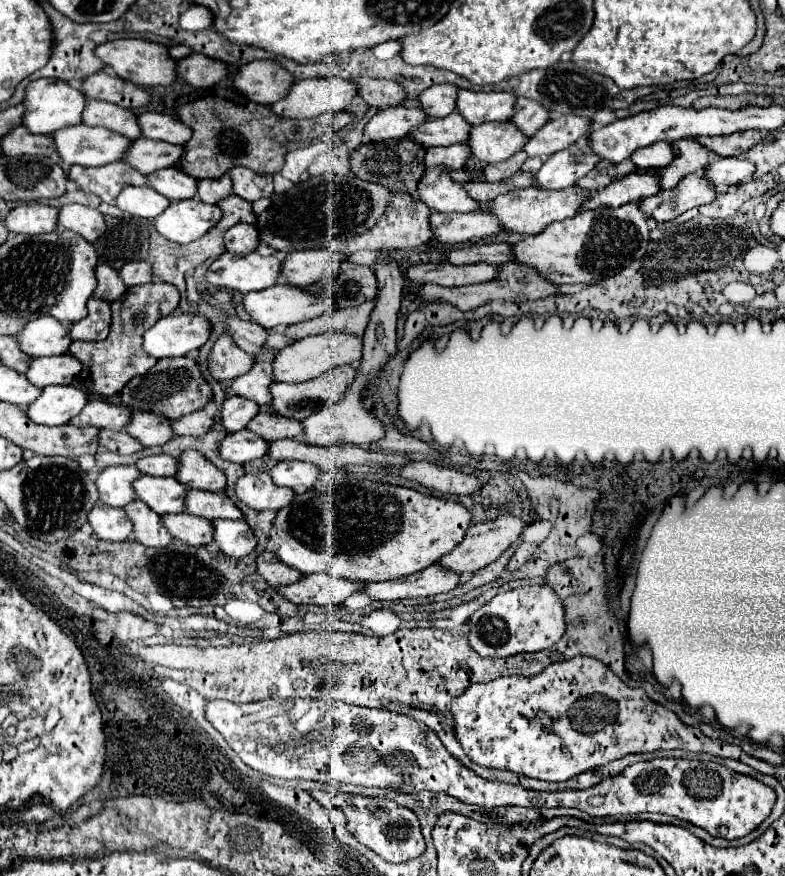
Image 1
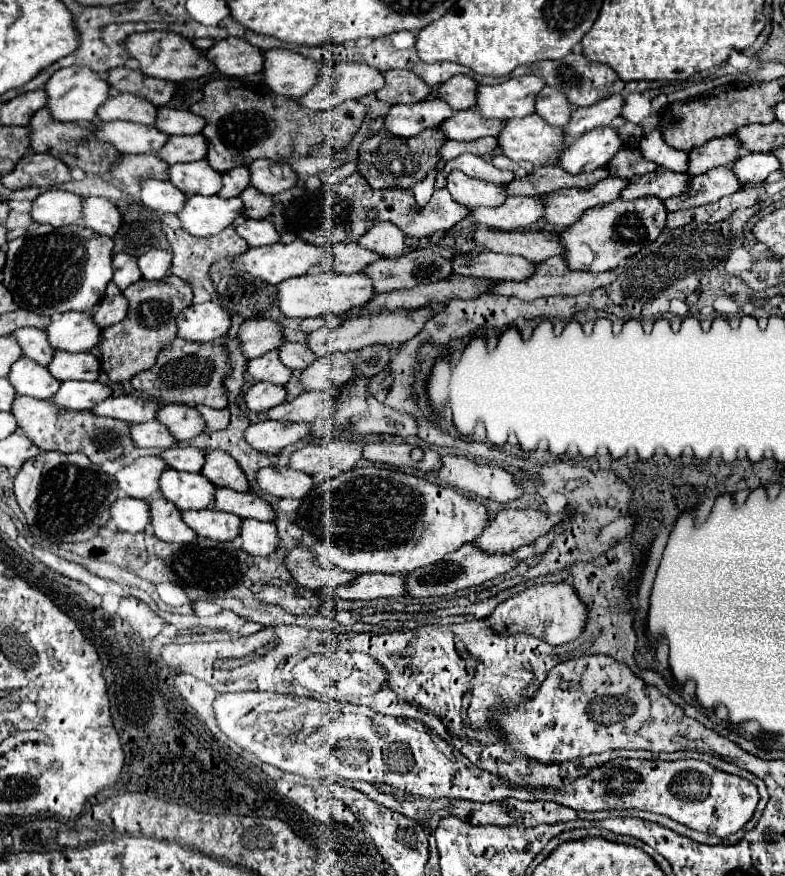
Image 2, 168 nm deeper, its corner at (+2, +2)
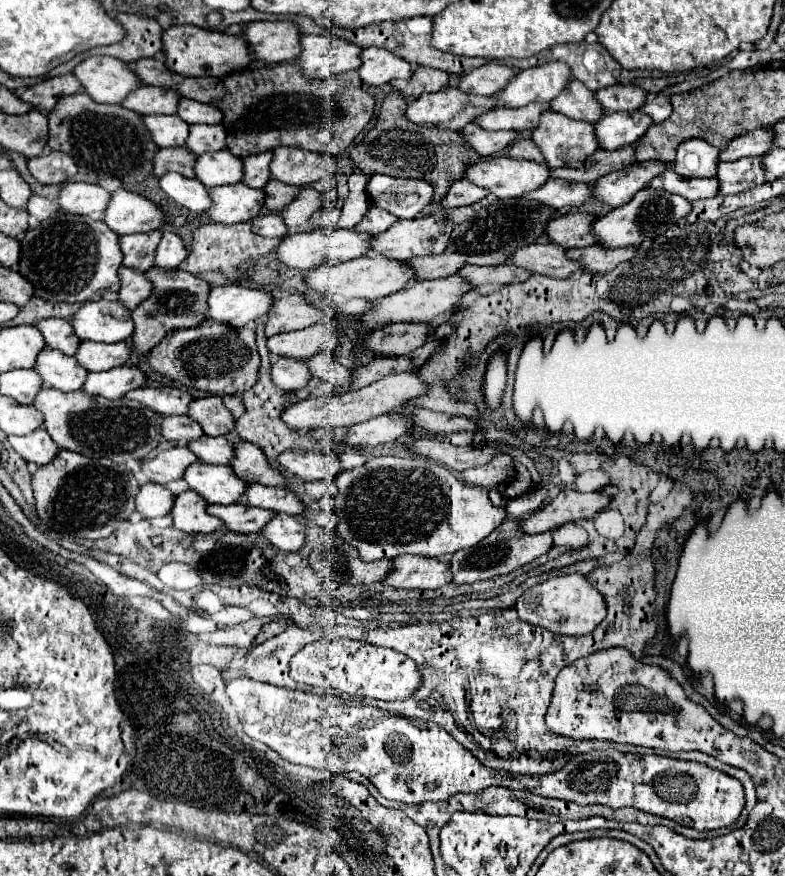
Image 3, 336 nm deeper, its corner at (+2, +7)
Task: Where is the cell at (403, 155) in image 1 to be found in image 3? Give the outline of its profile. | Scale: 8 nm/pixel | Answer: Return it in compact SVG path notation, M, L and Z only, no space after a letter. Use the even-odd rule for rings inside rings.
M390 92L380 108L376 126L366 134L362 144L354 146L350 152L352 162L364 172L378 172L398 178L422 178L434 184L434 200L442 200L452 182L460 180L466 166L480 160L472 150L466 150L466 142L460 132L436 130L412 124L404 118L406 102L400 92Z

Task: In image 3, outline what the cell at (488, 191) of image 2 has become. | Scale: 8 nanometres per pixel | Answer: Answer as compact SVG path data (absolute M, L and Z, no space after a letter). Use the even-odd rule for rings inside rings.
M500 156L470 164L464 178L474 182L474 186L482 186L496 198L516 198L542 186L548 180L548 170L546 164Z

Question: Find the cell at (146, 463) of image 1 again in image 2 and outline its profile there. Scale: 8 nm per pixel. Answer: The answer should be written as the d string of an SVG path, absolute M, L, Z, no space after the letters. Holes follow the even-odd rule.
M180 445L180 447L170 447L162 453L162 459L170 463L172 469L178 471L188 471L188 473L200 473L204 467L206 451L190 445Z

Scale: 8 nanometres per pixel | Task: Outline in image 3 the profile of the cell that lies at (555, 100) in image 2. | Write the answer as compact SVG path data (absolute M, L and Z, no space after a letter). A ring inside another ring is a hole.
M570 80L566 84L566 90L562 90L562 94L550 102L550 108L574 120L596 122L602 118L602 108L594 100L594 92L590 92L578 80Z

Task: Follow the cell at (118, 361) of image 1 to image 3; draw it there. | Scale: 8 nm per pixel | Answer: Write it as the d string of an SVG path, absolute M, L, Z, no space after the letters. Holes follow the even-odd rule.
M150 268L146 272L146 278L152 282L152 294L144 302L138 304L136 310L132 310L134 320L134 334L132 334L132 348L134 354L144 356L154 344L162 340L162 336L170 330L182 330L182 328L194 328L200 322L204 322L206 312L206 298L210 292L208 282L204 282L198 276L192 276L190 272L184 272L180 268L166 270L166 268Z

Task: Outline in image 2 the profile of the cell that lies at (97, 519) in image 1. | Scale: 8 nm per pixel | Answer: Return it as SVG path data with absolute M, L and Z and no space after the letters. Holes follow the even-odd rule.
M134 497L118 499L118 503L114 503L112 507L112 521L118 525L120 531L128 533L144 531L146 525L150 523L150 505L146 499Z

